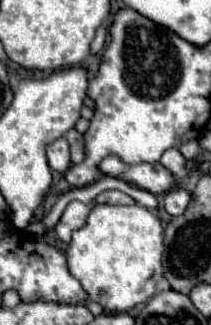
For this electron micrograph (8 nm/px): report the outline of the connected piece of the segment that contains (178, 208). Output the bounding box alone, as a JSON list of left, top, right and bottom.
[164,187,190,217]

